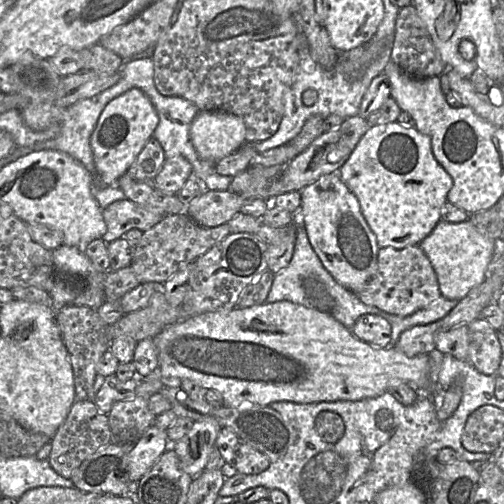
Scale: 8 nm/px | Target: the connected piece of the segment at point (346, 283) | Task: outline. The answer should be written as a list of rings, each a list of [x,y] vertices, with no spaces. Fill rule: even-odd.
[[[338,173],[323,175],[302,189],[298,216],[315,253],[334,280],[355,294],[362,291],[377,270],[379,246],[376,236],[362,215],[358,199],[341,180]]]

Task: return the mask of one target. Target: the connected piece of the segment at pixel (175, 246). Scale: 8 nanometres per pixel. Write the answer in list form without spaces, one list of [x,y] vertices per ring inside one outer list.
[[[186,212],[165,216],[155,226],[143,232],[141,241],[134,248],[131,265],[118,271],[106,272],[104,277],[106,300],[119,300],[141,283],[164,284],[183,265],[194,262],[229,234],[231,232],[228,223],[214,228],[205,228]]]

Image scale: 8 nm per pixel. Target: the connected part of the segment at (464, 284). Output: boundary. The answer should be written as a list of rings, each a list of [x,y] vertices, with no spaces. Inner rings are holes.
[[[469,219],[460,223],[440,220],[433,231],[418,244],[436,273],[440,293],[444,298],[459,301],[485,280],[495,240],[482,234]]]

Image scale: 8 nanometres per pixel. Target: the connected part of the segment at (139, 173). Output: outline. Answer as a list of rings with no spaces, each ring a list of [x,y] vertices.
[[[151,137],[127,174],[135,181],[154,180],[166,161],[165,153],[160,142]]]

